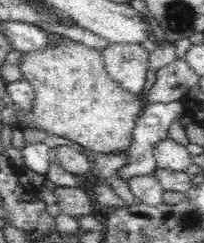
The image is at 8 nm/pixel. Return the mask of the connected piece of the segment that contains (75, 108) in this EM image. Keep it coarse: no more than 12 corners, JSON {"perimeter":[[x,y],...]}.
{"perimeter":[[63,38],[24,53],[36,128],[130,150],[138,95],[101,51]]}

